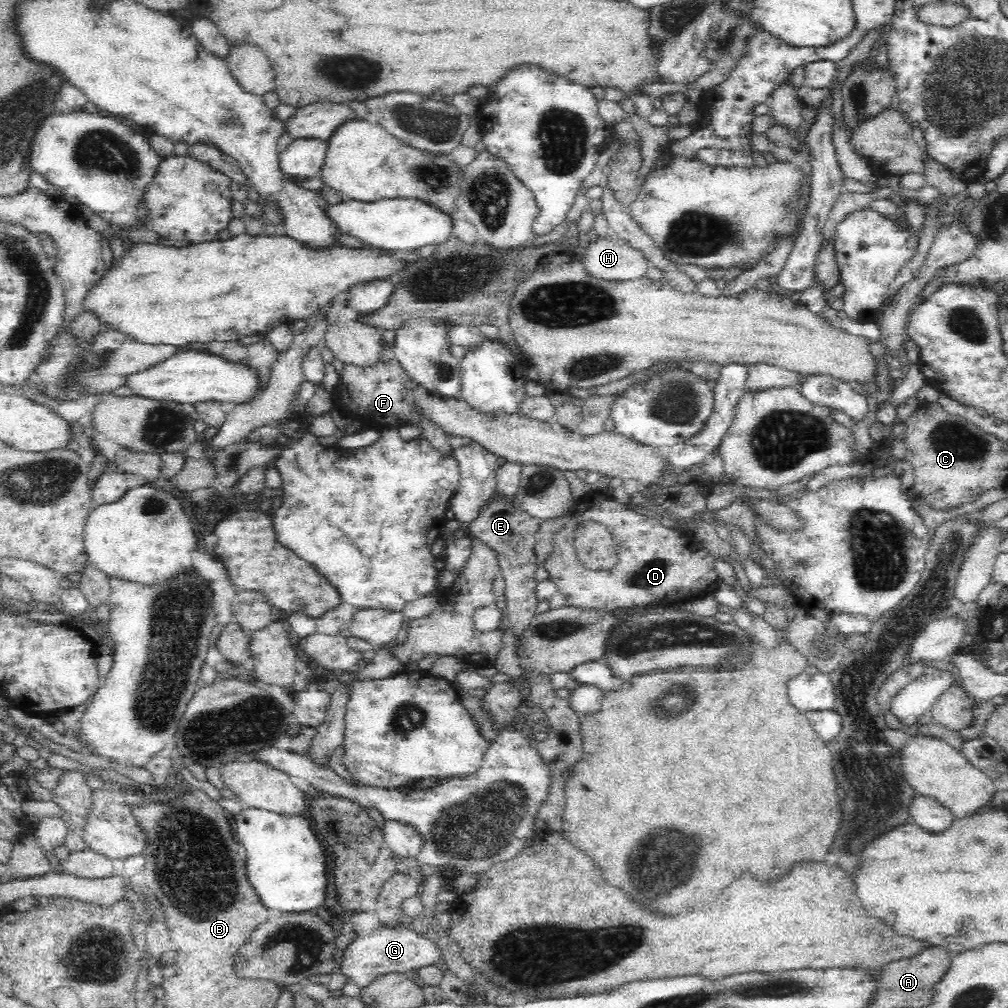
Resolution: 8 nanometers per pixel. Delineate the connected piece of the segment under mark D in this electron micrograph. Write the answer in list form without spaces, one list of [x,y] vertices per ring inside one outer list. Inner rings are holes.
[[[602,498],[597,500],[592,506],[588,506],[582,512],[576,510],[573,512],[573,518],[570,522],[566,522],[558,534],[554,536],[554,551],[545,561],[545,570],[549,574],[548,580],[554,581],[558,591],[566,596],[564,605],[575,606],[580,608],[596,608],[606,610],[623,609],[624,607],[633,607],[634,605],[652,605],[656,604],[656,598],[668,598],[672,596],[674,599],[682,597],[682,594],[692,594],[692,590],[702,588],[702,586],[712,586],[713,588],[721,582],[716,573],[715,560],[704,549],[698,550],[692,546],[692,542],[688,542],[688,538],[681,534],[678,528],[670,526],[666,528],[659,520],[648,518],[648,516],[638,514],[624,503],[614,500],[614,498]],[[583,521],[593,521],[602,524],[612,535],[614,545],[617,548],[618,563],[616,567],[608,571],[594,572],[584,568],[575,556],[575,548],[573,546],[577,525]]]

